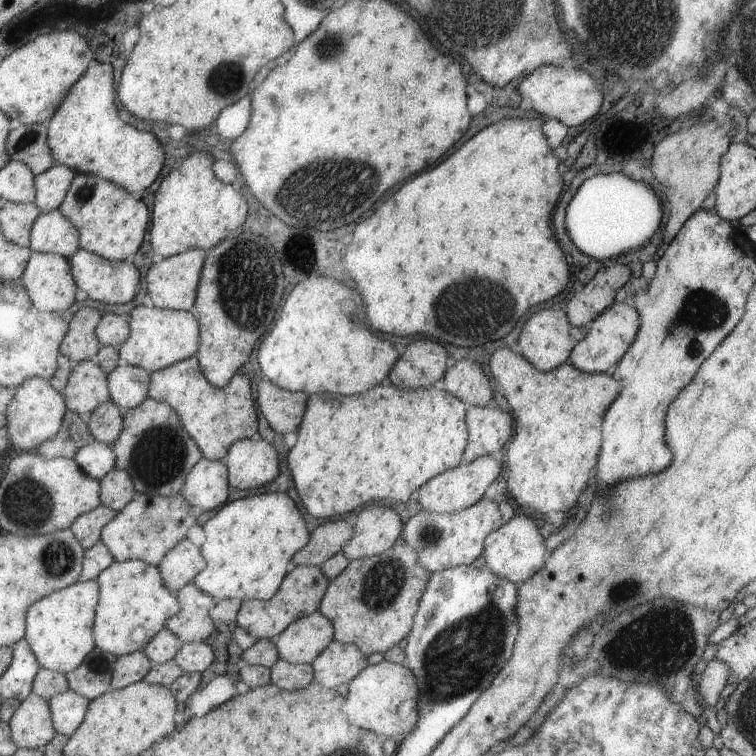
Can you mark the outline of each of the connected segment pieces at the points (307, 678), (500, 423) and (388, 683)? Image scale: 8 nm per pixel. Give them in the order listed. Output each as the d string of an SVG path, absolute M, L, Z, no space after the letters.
M277 659L270 668L270 682L284 691L294 691L313 683L313 669L310 663L292 665Z
M466 405L465 422L468 437L460 464L501 450L511 438L514 427L511 414L502 412L498 407Z
M382 660L377 664L367 665L348 682L348 691L340 709L351 724L377 736L405 736L412 731L418 717L417 697L413 673L402 664Z

